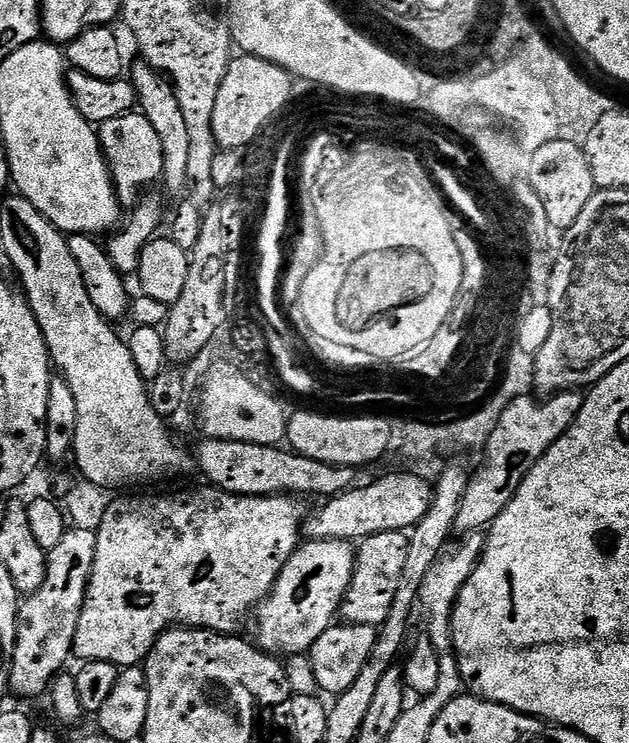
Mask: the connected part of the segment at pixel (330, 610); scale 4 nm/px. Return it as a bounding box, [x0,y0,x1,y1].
[254,540,358,658]

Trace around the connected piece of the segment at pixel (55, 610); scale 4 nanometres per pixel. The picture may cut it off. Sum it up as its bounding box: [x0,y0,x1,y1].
[8,527,96,696]

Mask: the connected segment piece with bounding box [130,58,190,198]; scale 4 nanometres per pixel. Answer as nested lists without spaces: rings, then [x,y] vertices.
[[[143,58],[137,59],[137,64],[130,68],[130,79],[136,87],[136,99],[139,111],[154,126],[158,138],[162,142],[162,154],[164,158],[164,175],[162,184],[168,187],[168,192],[175,198],[185,195],[187,186],[187,167],[190,157],[190,135],[186,130],[185,116],[182,114],[182,106],[176,97],[176,89],[161,73],[151,68]]]

